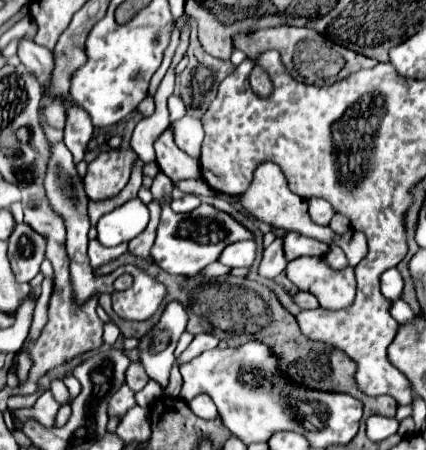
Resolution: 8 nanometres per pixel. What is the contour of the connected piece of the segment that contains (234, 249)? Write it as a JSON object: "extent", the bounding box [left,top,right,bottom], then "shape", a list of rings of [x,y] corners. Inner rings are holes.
{"extent":[219,240,255,268],"shape":[[[253,240],[233,242],[233,244],[225,246],[225,250],[219,256],[219,262],[229,268],[235,268],[235,266],[249,268],[253,264],[253,260],[255,260],[255,242]]]}

